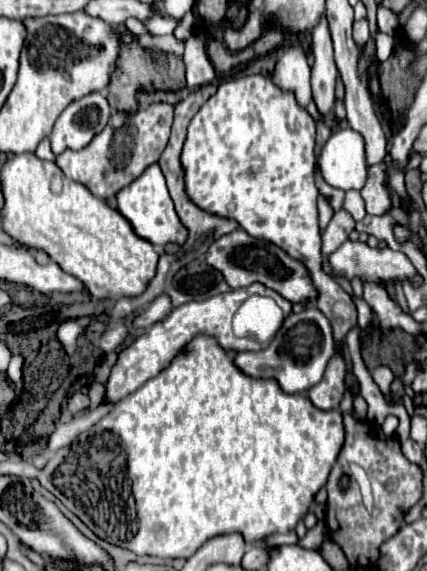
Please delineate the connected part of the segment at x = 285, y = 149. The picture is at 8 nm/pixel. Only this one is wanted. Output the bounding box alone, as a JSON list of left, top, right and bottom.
[181,75,357,409]

